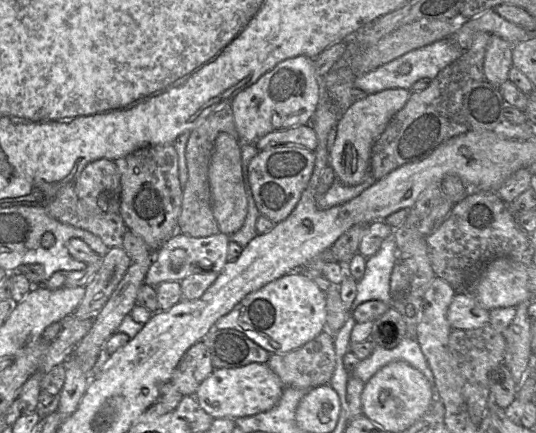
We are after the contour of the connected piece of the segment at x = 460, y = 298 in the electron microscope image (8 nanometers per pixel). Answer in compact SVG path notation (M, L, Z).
M457 291L447 311L452 329L476 329L489 323L490 311L467 291Z

